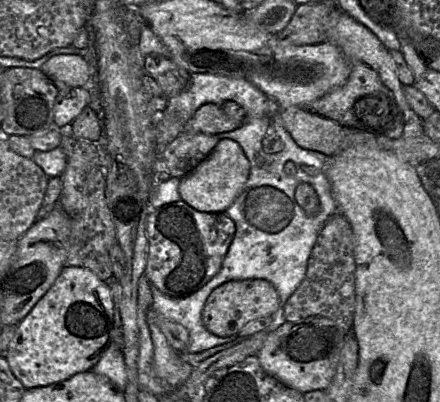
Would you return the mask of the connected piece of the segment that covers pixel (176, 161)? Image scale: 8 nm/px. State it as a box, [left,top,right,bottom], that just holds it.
[160,131,219,177]

